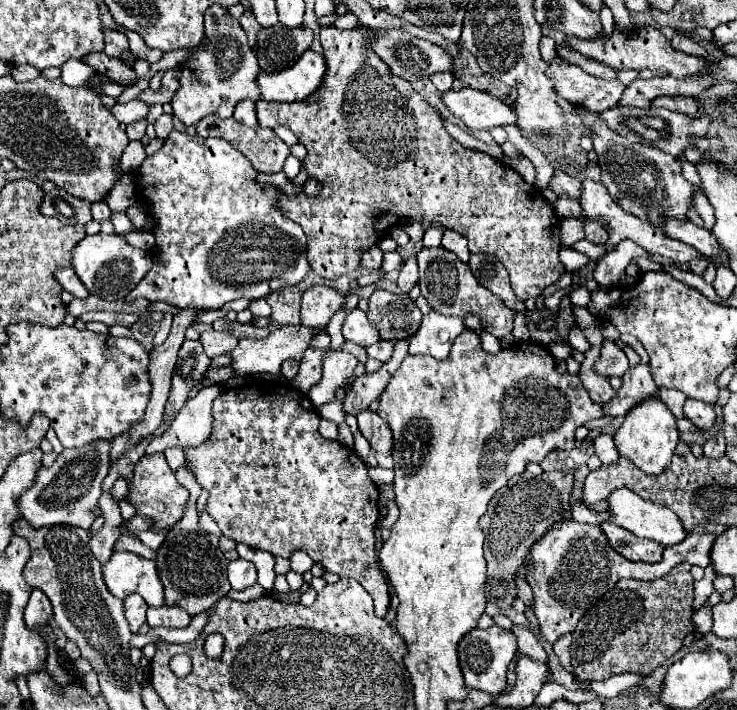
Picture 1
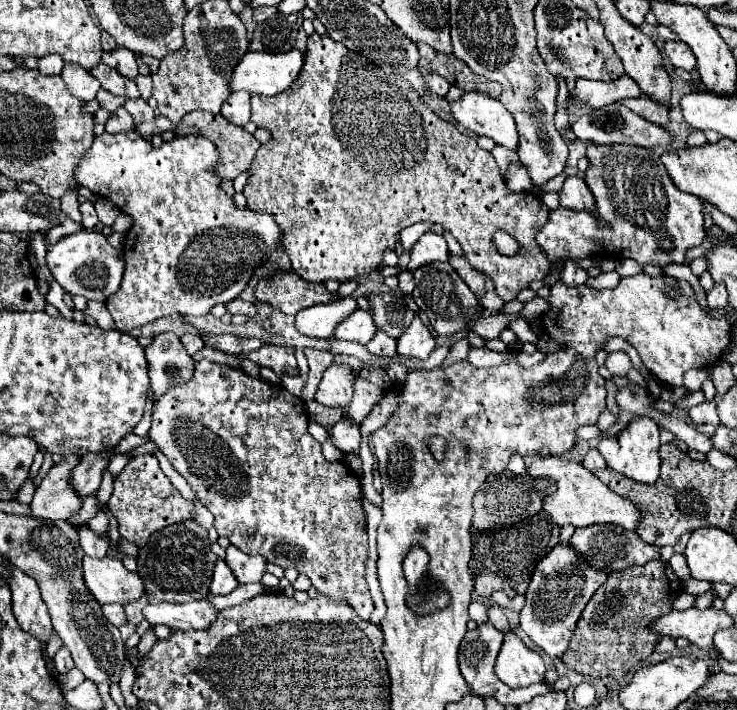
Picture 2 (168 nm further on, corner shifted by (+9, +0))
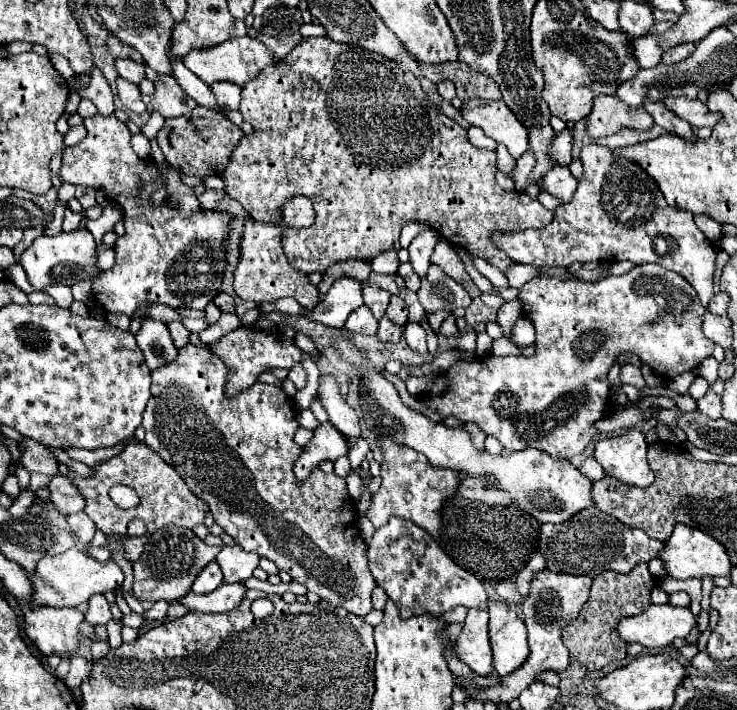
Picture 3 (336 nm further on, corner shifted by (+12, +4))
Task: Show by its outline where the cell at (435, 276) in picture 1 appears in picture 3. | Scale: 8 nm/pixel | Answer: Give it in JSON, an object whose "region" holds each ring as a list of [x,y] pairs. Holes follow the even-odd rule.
{"region":[[[430,265],[426,277],[422,277],[418,299],[426,313],[436,313],[442,309],[452,313],[458,307],[466,309],[472,301],[466,289],[452,281],[452,277],[448,277],[438,265]]]}

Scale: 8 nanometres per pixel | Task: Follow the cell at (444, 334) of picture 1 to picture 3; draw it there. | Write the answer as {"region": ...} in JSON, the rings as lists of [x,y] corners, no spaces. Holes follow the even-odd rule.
{"region":[[[408,321],[404,325],[404,339],[406,339],[406,343],[408,343],[408,347],[412,351],[416,351],[416,353],[428,353],[426,351],[426,333],[424,333],[424,329],[418,323]]]}

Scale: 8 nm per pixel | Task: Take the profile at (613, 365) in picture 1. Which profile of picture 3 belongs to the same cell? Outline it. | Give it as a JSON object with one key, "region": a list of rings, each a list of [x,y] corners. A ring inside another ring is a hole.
{"region":[[[624,363],[620,367],[620,381],[622,383],[630,383],[630,385],[634,385],[638,389],[642,389],[646,385],[642,375],[640,375],[640,369],[636,365],[632,365],[632,363]]]}

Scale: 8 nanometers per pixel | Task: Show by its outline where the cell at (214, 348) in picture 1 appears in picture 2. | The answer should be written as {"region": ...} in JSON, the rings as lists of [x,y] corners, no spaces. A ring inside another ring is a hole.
{"region":[[[181,335],[181,343],[189,355],[195,355],[199,349],[203,349],[203,341],[199,335]]]}

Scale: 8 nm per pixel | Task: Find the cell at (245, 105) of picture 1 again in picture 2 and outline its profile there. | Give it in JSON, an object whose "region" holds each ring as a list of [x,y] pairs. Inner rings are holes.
{"region":[[[233,91],[233,93],[227,97],[227,101],[223,103],[221,115],[223,115],[227,121],[243,127],[245,123],[249,123],[249,97],[251,97],[249,93]]]}

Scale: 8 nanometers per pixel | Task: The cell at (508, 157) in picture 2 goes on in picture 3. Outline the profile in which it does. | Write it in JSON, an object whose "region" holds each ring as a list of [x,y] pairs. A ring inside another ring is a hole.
{"region":[[[498,145],[496,147],[496,155],[498,155],[498,169],[504,173],[504,175],[512,175],[512,169],[516,167],[516,159],[508,153],[508,149],[506,147],[502,147],[502,145]]]}

